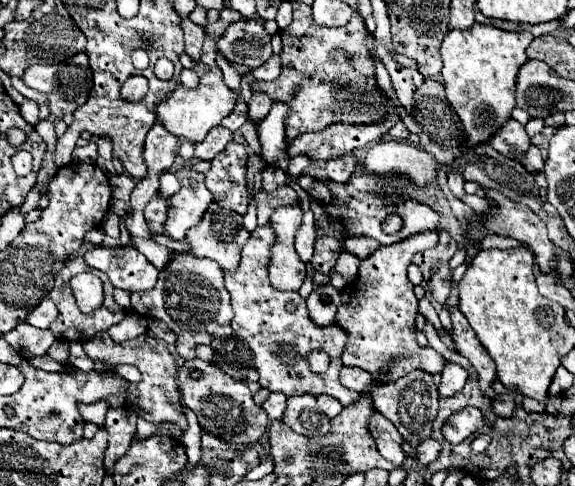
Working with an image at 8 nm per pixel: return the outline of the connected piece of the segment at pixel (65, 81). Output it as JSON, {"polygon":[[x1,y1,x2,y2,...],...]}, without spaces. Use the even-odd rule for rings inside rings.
{"polygon":[[84,52,80,54,74,54,74,62,72,60,66,60,66,62,60,62,60,64,50,64,50,66,40,66,40,64,34,64,32,68,28,68,22,76,24,84,46,94,48,98,48,104,50,104,50,116,46,120,40,120,34,128,38,130,38,134,46,140,46,158,42,162,42,168,40,168,40,174,38,174,38,184,42,186,42,192,46,192,46,182,50,176,56,174,56,164,54,164,54,146,56,146,56,132,54,132,54,122,58,118,64,118,66,114,74,114,74,110,78,106,82,106,90,92,92,92,92,70,90,70,90,64,88,64,88,56]]}

